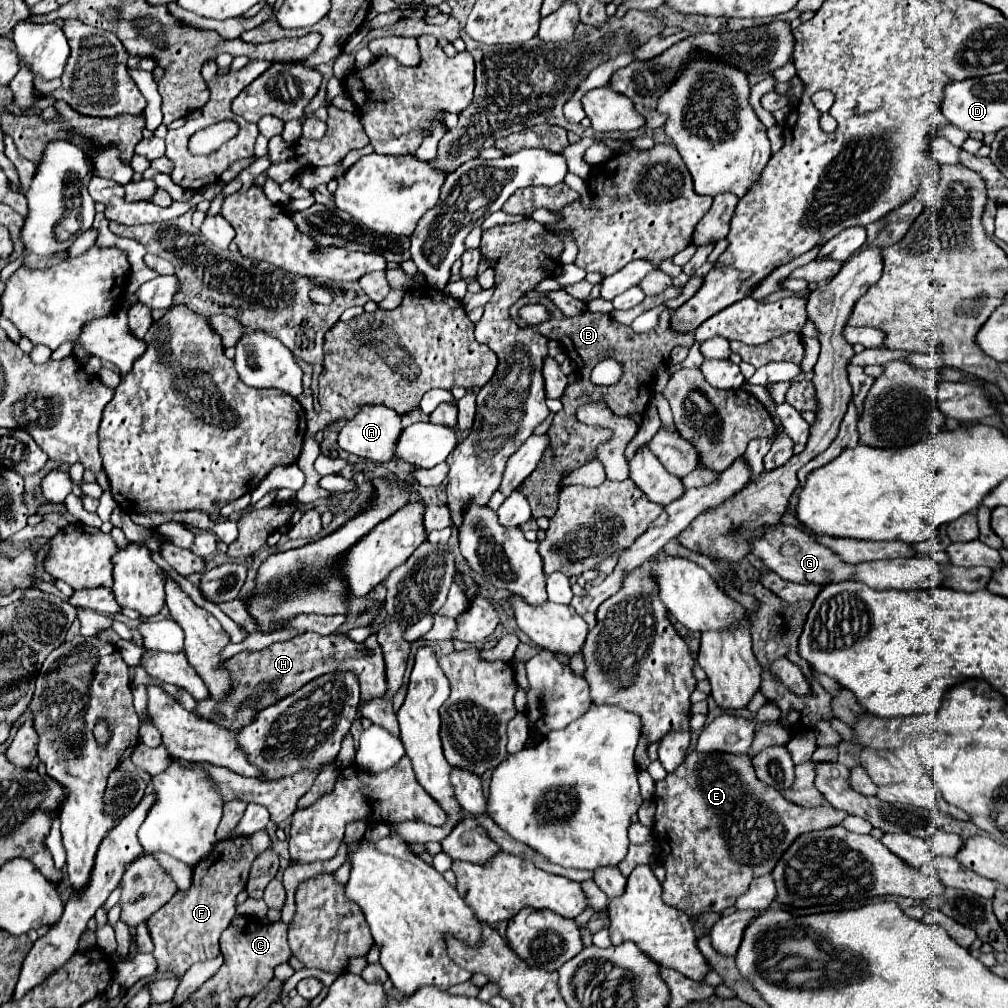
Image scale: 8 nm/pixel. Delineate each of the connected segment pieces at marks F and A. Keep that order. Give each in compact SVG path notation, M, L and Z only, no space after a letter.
M266 832L220 840L210 856L196 864L190 890L174 896L148 920L150 934L156 946L152 956L158 960L158 970L182 976L194 962L212 960L220 954L218 940L230 924L230 918L236 914L236 896L246 886L250 864L270 846L272 844Z
M366 406L352 420L348 420L338 436L338 446L360 458L384 464L396 458L396 442L402 434L402 416L386 406Z

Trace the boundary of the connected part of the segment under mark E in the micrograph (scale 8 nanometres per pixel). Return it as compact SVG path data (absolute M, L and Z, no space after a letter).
M690 752L686 762L674 774L668 774L664 780L656 782L654 840L660 848L660 864L666 870L662 900L688 916L722 912L734 906L736 898L748 890L754 878L770 874L778 858L782 858L790 842L794 842L800 834L836 826L846 816L848 814L834 810L830 804L802 808L788 802L778 790L756 778L750 756L734 756L726 752Z

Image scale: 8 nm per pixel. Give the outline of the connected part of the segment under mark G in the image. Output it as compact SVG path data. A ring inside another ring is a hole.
M780 524L780 526L768 528L762 538L752 540L752 554L762 558L762 562L772 572L778 572L782 578L786 578L790 582L798 582L798 584L826 586L826 584L832 584L832 582L852 580L854 574L856 574L850 564L846 564L842 558L838 558L838 554L834 554L830 548L822 546L820 542L816 542L812 536L798 530L796 526ZM784 544L786 544L786 556L780 552Z

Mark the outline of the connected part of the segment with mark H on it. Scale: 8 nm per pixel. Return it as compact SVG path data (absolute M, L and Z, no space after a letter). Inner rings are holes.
M306 632L302 636L296 636L282 644L272 644L264 650L250 652L242 650L234 658L226 662L226 668L232 674L234 688L228 694L224 702L216 702L214 698L206 702L198 702L198 716L214 718L214 722L222 722L224 726L230 726L230 730L242 730L252 722L252 716L262 710L264 706L274 704L276 700L292 694L294 690L302 688L316 676L322 676L326 672L336 670L354 670L360 678L362 688L362 700L372 696L384 696L388 690L386 686L386 664L382 656L382 648L376 640L376 636L366 638L364 642L352 642L344 634L328 634L320 636L316 632Z

